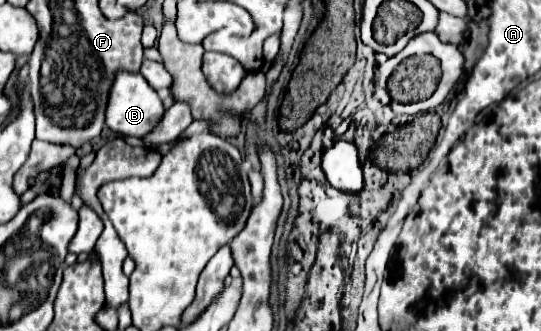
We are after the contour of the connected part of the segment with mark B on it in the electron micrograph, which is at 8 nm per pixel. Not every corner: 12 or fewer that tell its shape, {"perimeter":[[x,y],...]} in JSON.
{"perimeter":[[118,72],[106,124],[144,138],[164,104],[142,74]]}

